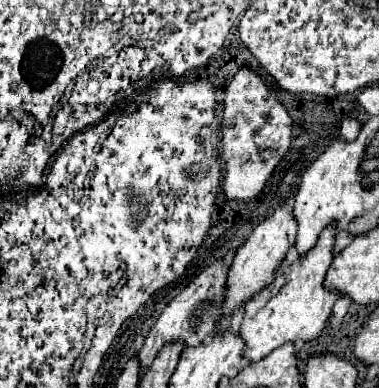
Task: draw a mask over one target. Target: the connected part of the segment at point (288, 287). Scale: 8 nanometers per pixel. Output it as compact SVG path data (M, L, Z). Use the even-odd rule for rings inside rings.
M325 229L325 233L321 233L321 241L317 241L317 245L303 259L297 259L293 265L283 261L275 281L245 305L245 317L239 335L245 341L243 357L249 363L265 359L273 349L289 341L313 341L321 335L327 319L331 317L333 303L339 299L337 293L331 293L323 287L325 273L333 261L333 243L333 229Z

